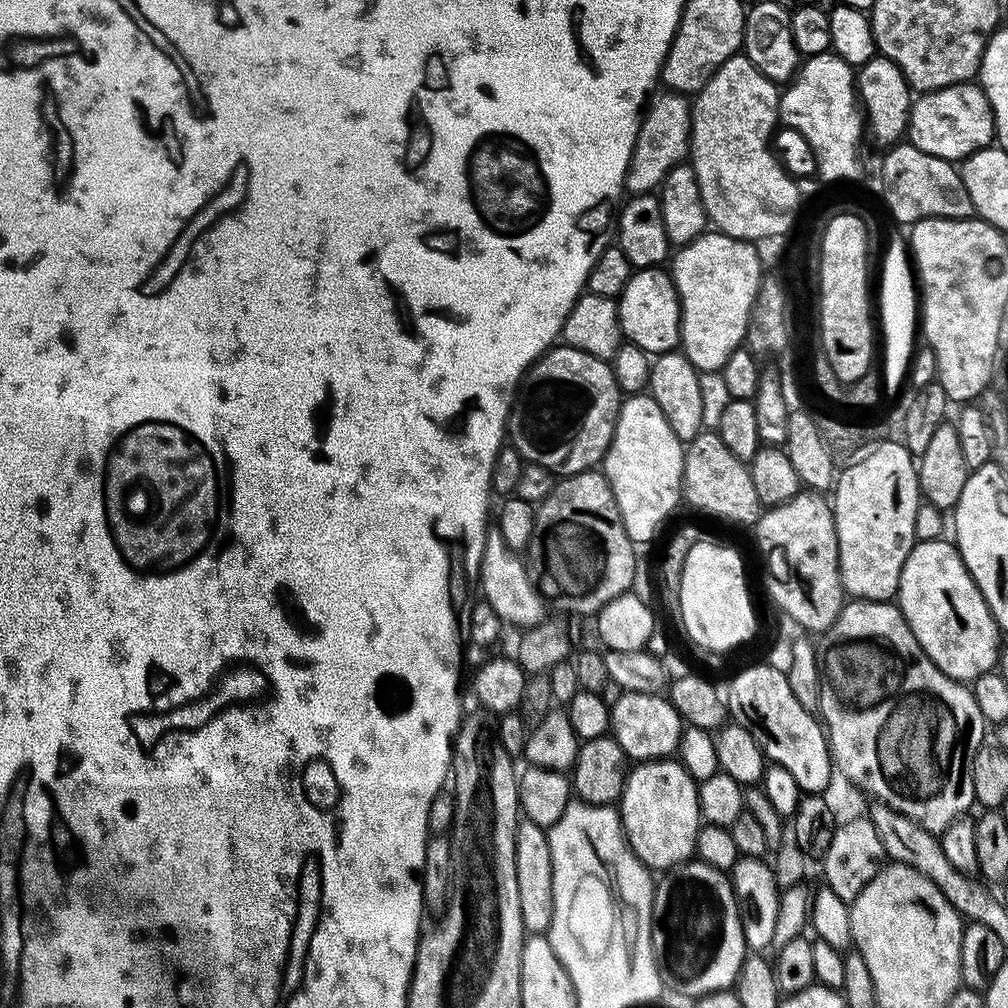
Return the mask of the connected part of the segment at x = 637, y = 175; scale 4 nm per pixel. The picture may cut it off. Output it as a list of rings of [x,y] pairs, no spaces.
[[[666,94],[652,109],[647,109],[636,138],[636,149],[628,163],[626,188],[632,194],[648,194],[661,187],[662,181],[689,155],[693,105],[684,94]]]

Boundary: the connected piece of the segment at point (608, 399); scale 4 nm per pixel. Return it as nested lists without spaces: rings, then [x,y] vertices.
[[[553,346],[524,374],[508,414],[507,435],[527,463],[546,466],[561,477],[595,469],[608,455],[608,447],[615,436],[622,393],[609,361],[586,354],[577,348]]]

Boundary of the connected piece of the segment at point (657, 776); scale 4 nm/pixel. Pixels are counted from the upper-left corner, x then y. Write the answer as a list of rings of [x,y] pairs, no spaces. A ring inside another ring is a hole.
[[[672,758],[640,762],[629,771],[624,793],[618,801],[620,826],[632,853],[645,868],[671,870],[693,859],[702,827],[697,787],[697,781],[684,765]]]

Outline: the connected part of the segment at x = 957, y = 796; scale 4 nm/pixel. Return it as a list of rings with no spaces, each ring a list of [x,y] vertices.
[[[849,599],[840,612],[835,624],[827,633],[826,639],[832,645],[822,652],[822,663],[819,665],[820,684],[820,708],[819,717],[822,719],[822,727],[828,737],[828,751],[832,753],[832,762],[835,768],[842,770],[843,774],[863,790],[869,797],[875,798],[881,804],[888,804],[894,810],[904,816],[908,816],[913,822],[920,824],[928,832],[939,834],[946,830],[955,820],[961,819],[964,812],[971,805],[977,803],[974,792],[974,779],[971,778],[972,761],[969,753],[964,753],[964,739],[973,732],[980,736],[986,729],[986,721],[982,710],[978,710],[978,702],[974,698],[971,687],[967,683],[950,678],[940,669],[932,659],[922,650],[918,638],[910,630],[904,613],[895,603],[883,600],[857,600]]]

